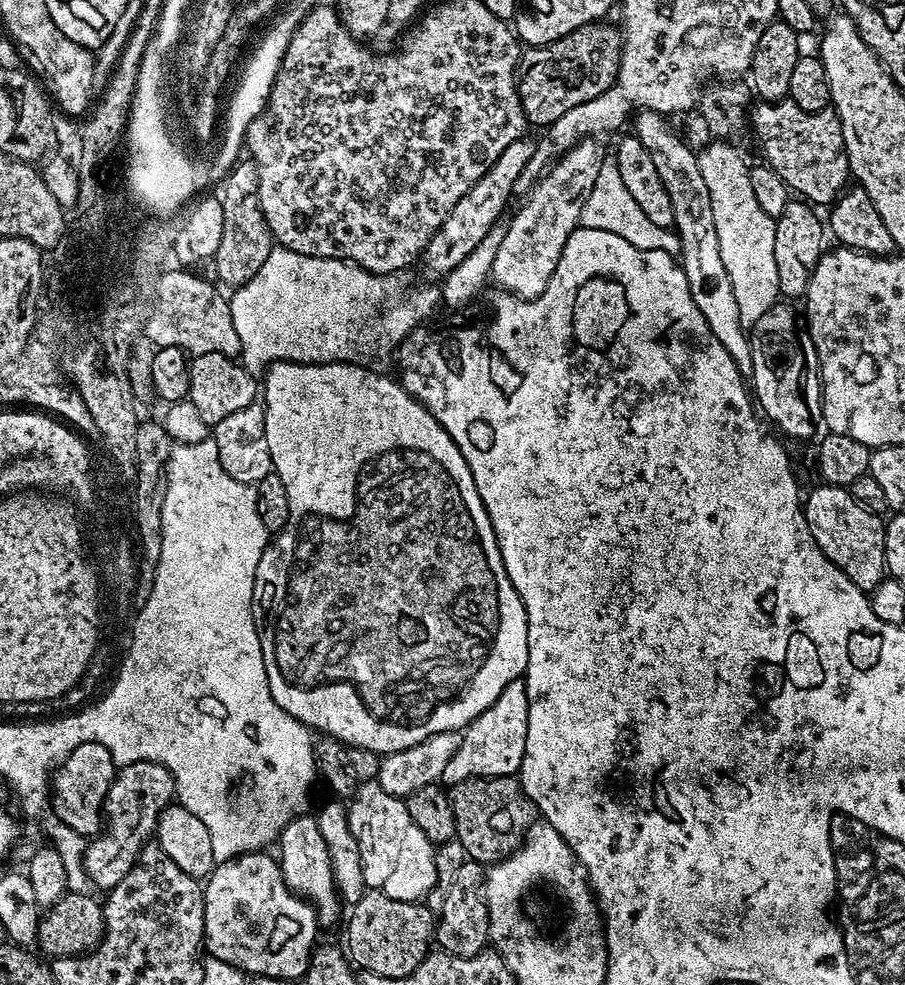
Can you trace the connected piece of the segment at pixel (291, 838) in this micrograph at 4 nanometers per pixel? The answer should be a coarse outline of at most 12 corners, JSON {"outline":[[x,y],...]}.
{"outline":[[317,817],[278,837],[280,875],[321,929],[340,920],[334,861]]}

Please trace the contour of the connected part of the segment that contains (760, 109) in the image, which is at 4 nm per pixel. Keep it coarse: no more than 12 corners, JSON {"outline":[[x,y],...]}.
{"outline":[[760,102],[763,159],[813,205],[850,180],[835,111]]}

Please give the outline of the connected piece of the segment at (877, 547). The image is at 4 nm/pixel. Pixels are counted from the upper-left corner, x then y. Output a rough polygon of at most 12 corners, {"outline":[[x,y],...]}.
{"outline":[[847,487],[802,504],[810,534],[864,593],[886,579],[885,521]]}

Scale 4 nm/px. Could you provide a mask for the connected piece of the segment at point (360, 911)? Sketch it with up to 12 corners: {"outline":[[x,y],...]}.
{"outline":[[382,889],[348,922],[351,961],[413,968],[429,953],[436,916]]}

